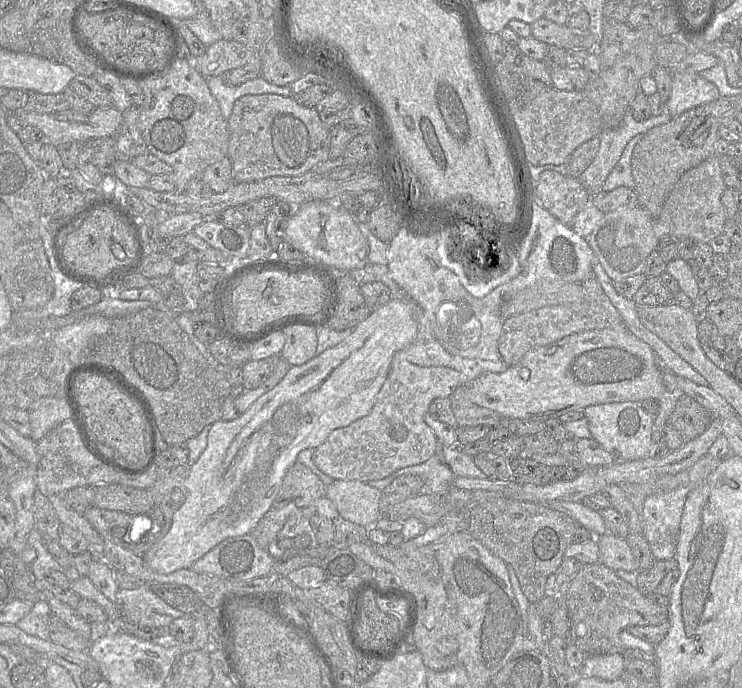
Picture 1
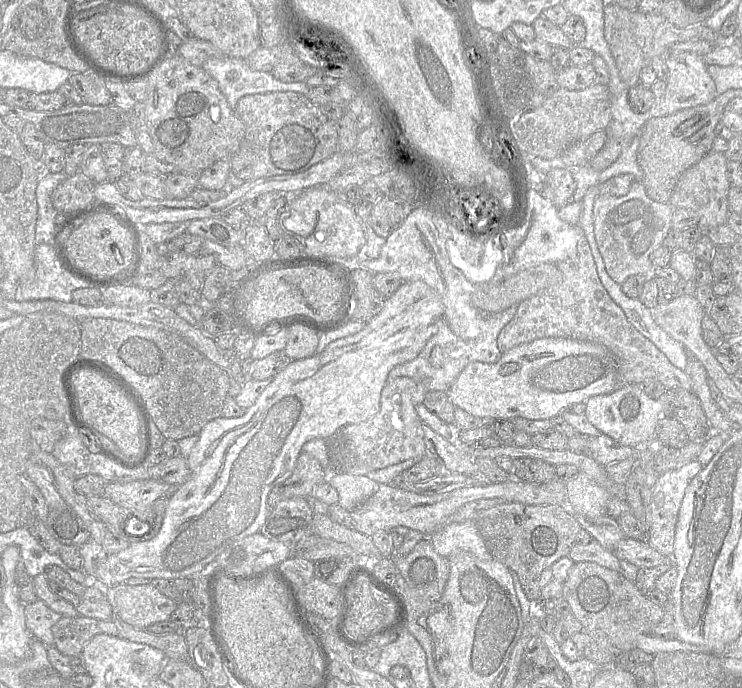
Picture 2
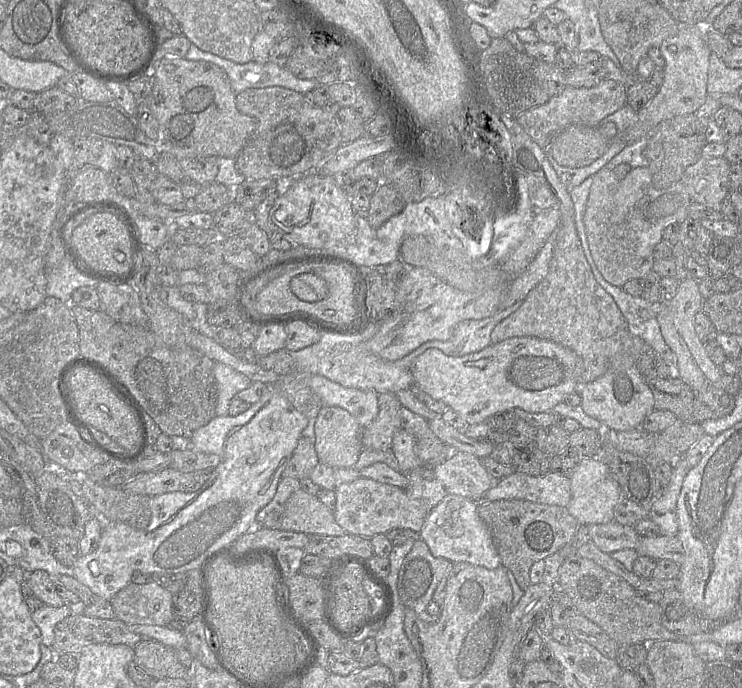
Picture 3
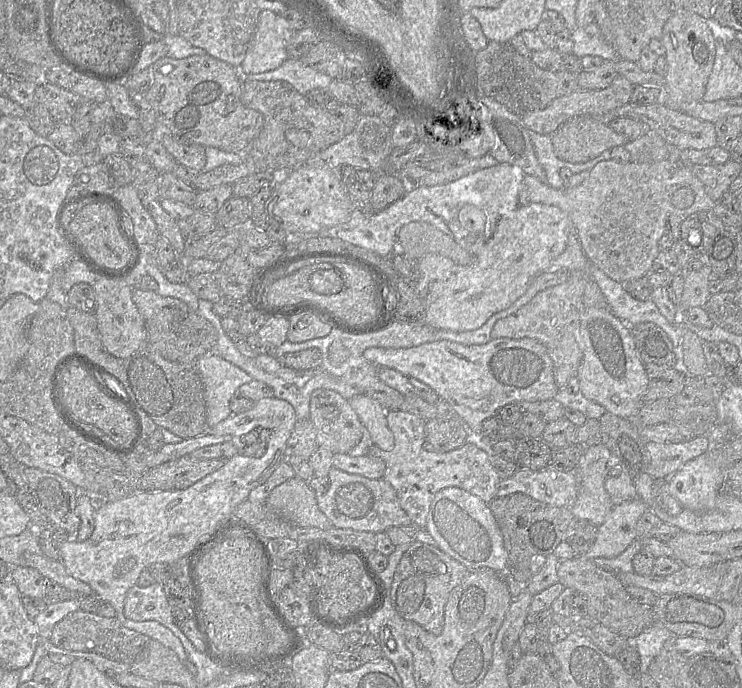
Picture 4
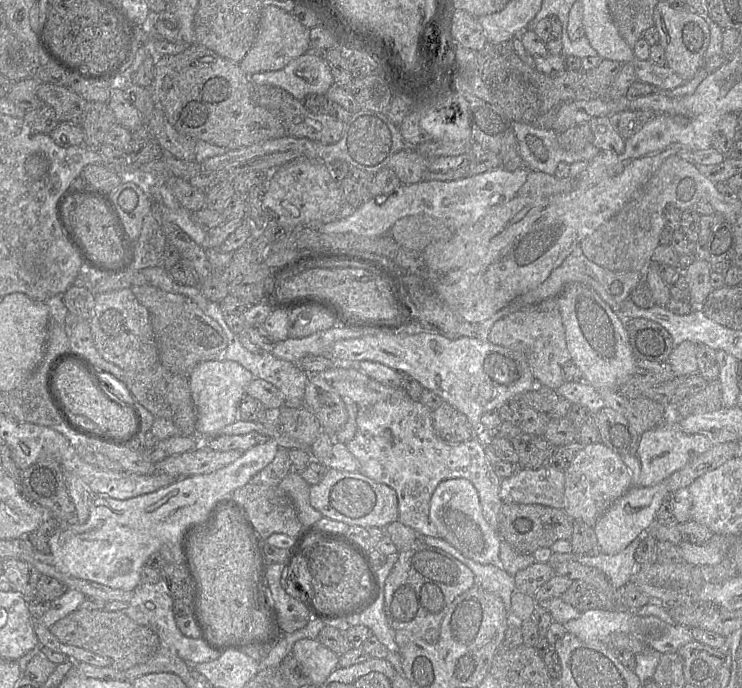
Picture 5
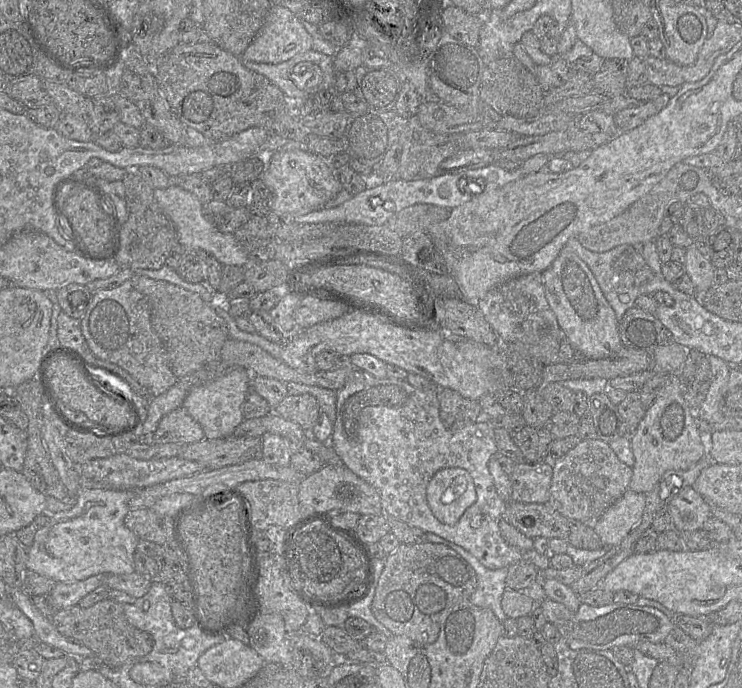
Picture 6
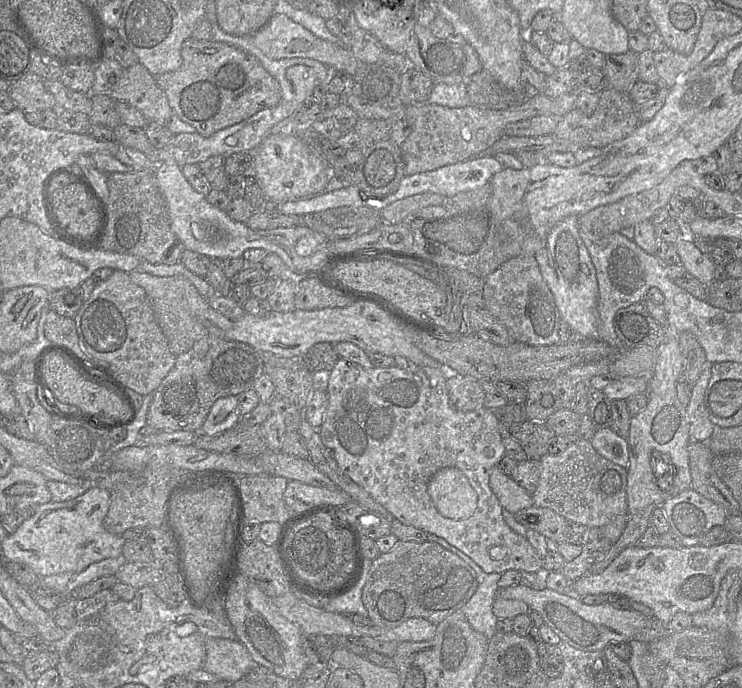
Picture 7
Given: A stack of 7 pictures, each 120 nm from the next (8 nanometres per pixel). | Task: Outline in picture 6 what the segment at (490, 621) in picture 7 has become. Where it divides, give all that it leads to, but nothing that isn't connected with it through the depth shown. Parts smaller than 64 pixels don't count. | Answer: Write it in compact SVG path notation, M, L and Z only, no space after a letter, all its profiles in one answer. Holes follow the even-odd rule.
M426 532L426 539L429 543L443 544L451 548L470 564L478 580L478 586L471 595L470 602L476 606L492 610L495 616L501 622L504 622L507 616L501 607L501 600L507 589L505 580L508 574L508 568L489 569L461 546L449 542L434 533Z

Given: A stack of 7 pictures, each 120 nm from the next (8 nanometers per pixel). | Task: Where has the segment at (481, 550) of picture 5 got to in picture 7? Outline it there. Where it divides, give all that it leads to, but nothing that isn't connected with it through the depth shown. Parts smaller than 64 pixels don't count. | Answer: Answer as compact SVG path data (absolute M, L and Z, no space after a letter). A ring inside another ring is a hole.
M457 468L438 470L428 482L428 494L445 518L462 520L470 517L477 508L477 494Z

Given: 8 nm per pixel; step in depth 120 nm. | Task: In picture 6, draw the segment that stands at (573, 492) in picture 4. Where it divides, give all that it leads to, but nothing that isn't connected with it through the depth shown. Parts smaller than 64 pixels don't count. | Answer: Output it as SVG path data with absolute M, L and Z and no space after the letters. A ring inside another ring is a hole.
M553 463L517 464L510 475L511 501L547 504L553 475Z

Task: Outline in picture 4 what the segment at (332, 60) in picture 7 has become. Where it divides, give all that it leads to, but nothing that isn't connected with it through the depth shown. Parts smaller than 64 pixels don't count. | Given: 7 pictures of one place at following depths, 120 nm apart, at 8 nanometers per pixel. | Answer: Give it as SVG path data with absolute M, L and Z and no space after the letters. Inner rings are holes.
M270 10L259 13L254 35L239 68L240 74L258 74L280 67L288 59L292 30L288 22Z

